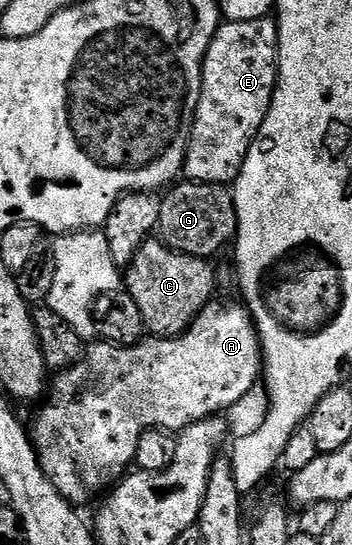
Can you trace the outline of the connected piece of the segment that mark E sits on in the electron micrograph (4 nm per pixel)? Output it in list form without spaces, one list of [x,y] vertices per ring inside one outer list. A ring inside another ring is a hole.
[[[267,17],[256,21],[232,21],[231,23],[219,22],[216,33],[212,37],[212,45],[208,45],[208,53],[204,57],[202,66],[202,88],[200,89],[200,101],[196,105],[196,117],[192,125],[192,133],[186,150],[186,165],[184,175],[187,180],[196,183],[220,183],[223,185],[233,184],[237,179],[240,169],[246,160],[248,149],[252,145],[254,135],[260,133],[260,125],[264,125],[264,117],[268,117],[268,109],[272,105],[274,90],[278,84],[278,21],[277,18]]]

